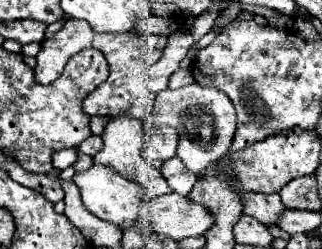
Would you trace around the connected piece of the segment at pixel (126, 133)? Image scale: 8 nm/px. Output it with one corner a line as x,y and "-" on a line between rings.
118,116
118,118
112,118
102,134
104,138
104,150
100,150
96,156
94,156
94,162
100,162
100,164
110,164
110,166
116,166
118,172
136,182
138,186
144,188
144,194
146,194
146,200
152,200
152,198
158,198
158,196
164,196
164,194
172,194
170,186
166,184
166,180
162,178
162,174
158,172
158,168
154,168
148,160
142,158
142,146
144,146
144,128
142,128
142,122
140,120
130,120
130,118
124,118
124,116

